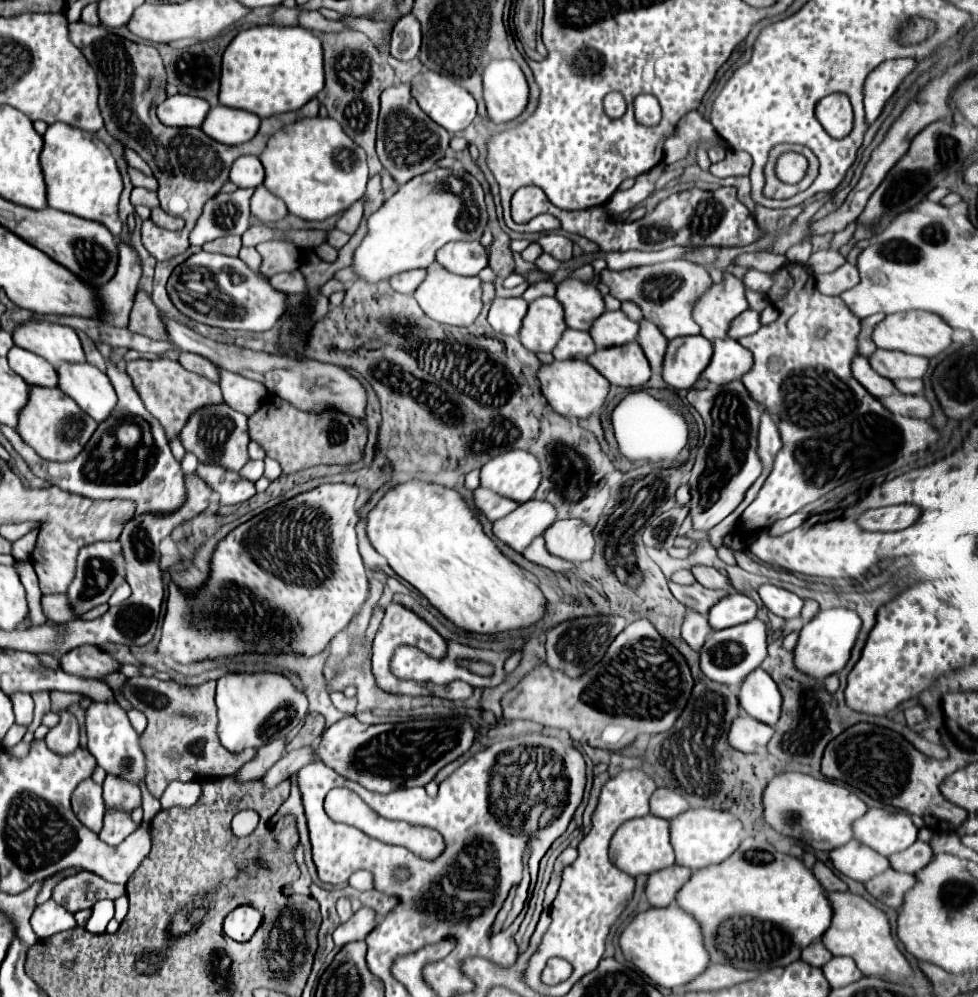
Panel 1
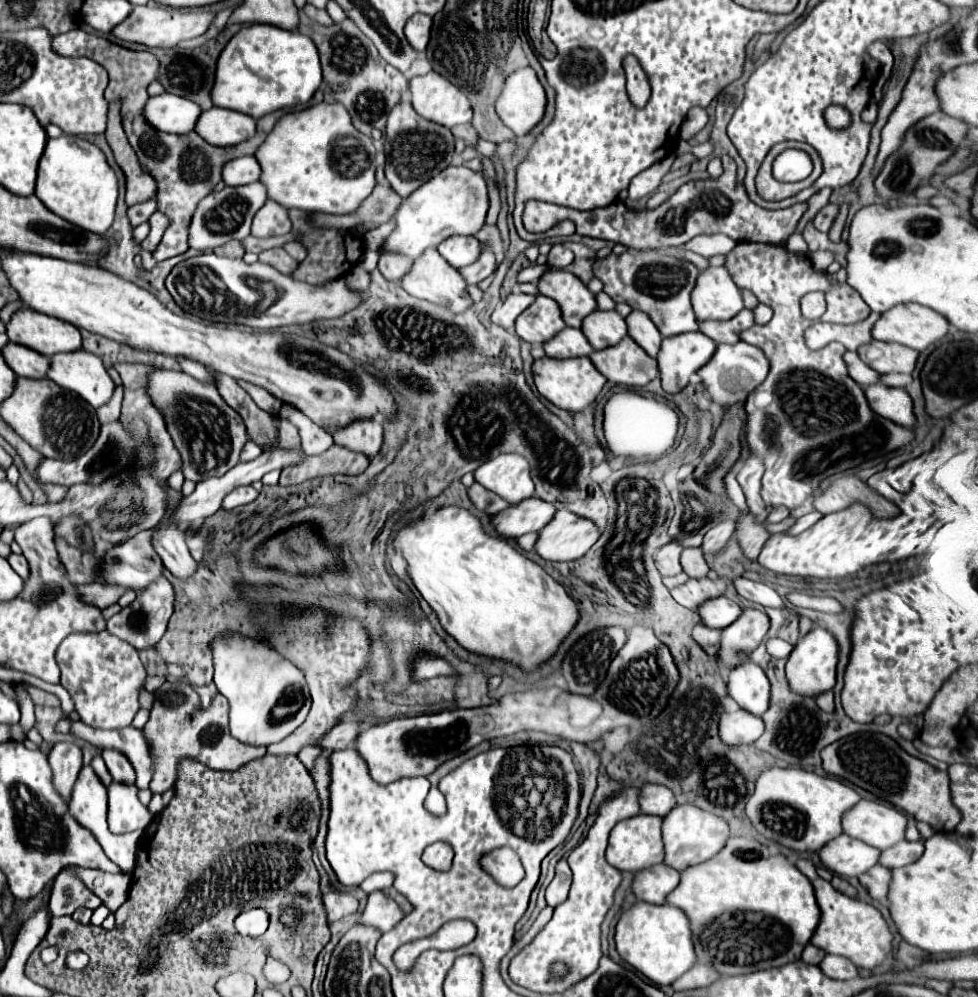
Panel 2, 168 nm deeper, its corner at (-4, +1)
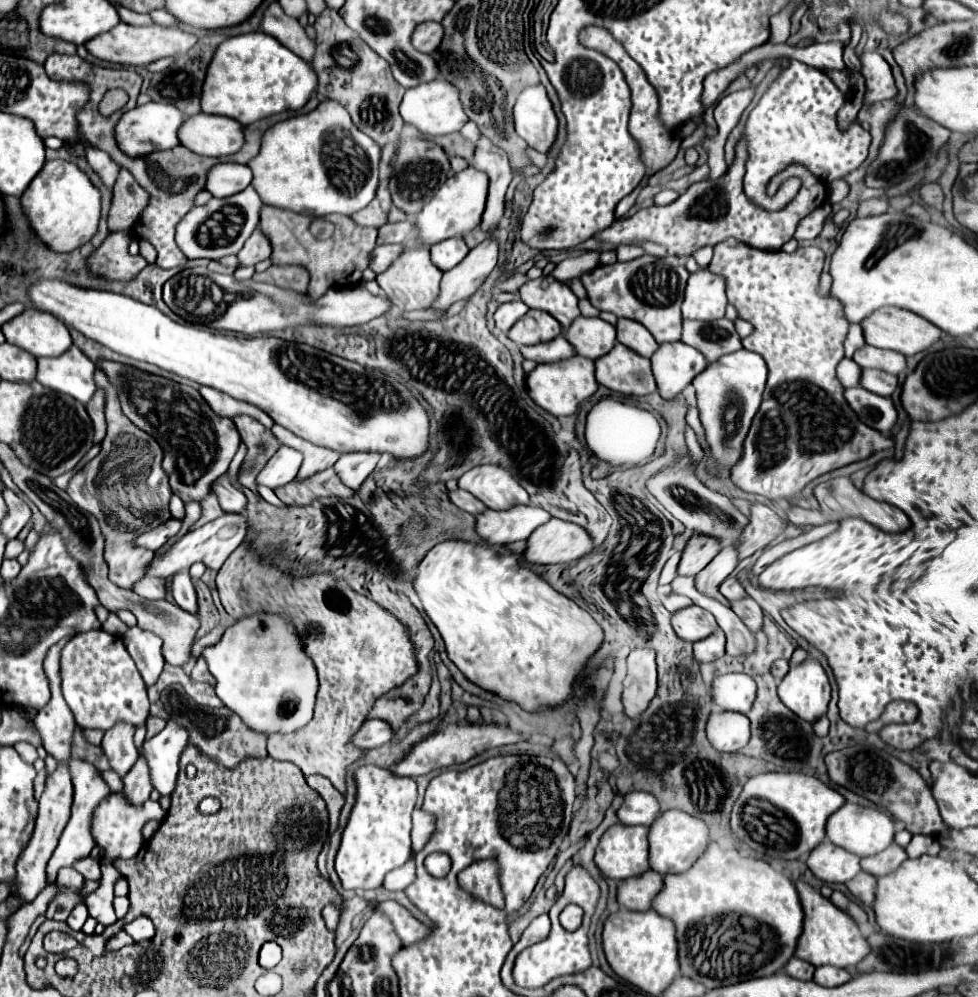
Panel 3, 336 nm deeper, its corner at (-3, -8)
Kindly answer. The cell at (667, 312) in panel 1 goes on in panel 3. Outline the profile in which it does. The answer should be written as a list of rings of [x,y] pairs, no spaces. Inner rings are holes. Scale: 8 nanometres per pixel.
[[[645,253],[639,259],[627,263],[597,265],[595,269],[583,273],[579,279],[589,293],[589,301],[597,309],[611,311],[617,317],[639,321],[651,331],[657,343],[681,339],[681,329],[683,329],[681,303],[683,303],[689,271],[685,269],[679,257],[671,257],[671,255],[653,257]]]

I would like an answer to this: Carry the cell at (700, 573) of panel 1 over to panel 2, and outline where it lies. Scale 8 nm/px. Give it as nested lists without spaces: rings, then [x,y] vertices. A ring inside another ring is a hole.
[[[684,548],[680,554],[680,562],[690,578],[706,578],[706,572],[710,570],[702,556],[702,548]]]

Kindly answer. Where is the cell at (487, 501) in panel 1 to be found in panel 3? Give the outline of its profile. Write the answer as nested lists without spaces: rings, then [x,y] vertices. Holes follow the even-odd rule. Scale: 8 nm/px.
[[[463,489],[451,491],[451,493],[449,493],[449,499],[451,499],[459,509],[463,509],[463,511],[467,511],[467,513],[471,513],[471,515],[479,515],[479,513],[483,513],[483,511],[487,509],[485,503],[481,503],[477,497],[473,497],[471,493],[467,493],[467,491],[463,491]]]

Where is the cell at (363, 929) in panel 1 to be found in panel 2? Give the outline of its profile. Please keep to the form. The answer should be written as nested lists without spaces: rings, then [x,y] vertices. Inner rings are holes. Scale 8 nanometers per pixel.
[[[372,892],[368,896],[368,904],[360,916],[358,922],[362,924],[370,924],[376,926],[382,932],[392,930],[400,920],[404,918],[402,908],[384,892]]]

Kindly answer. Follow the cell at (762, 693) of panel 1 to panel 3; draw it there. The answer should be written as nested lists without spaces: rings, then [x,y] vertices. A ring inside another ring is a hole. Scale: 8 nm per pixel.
[[[745,673],[721,675],[713,681],[713,701],[725,711],[749,713],[757,697],[757,685],[753,677]]]

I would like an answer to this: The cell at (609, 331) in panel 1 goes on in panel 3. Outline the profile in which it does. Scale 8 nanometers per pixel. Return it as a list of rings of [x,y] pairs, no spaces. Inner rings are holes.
[[[577,317],[567,329],[565,337],[569,339],[569,343],[573,343],[579,355],[585,355],[593,361],[611,351],[617,343],[615,327],[599,317]]]

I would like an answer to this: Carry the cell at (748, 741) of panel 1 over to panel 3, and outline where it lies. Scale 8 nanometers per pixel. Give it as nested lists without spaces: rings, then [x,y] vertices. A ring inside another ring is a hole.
[[[711,713],[707,721],[707,739],[717,751],[741,751],[751,739],[751,723],[747,715],[741,713]]]

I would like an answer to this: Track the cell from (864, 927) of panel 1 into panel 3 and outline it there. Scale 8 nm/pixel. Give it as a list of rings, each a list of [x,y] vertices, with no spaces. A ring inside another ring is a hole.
[[[799,879],[795,883],[795,887],[797,887],[797,893],[801,897],[803,911],[805,911],[803,933],[801,933],[801,939],[797,941],[795,955],[799,959],[813,963],[815,967],[821,967],[821,965],[835,965],[835,967],[843,967],[843,969],[857,967],[857,963],[861,963],[869,955],[871,945],[869,945],[867,937],[861,933],[855,919],[849,913],[835,907],[829,899],[825,899],[821,893],[817,893],[803,879]]]

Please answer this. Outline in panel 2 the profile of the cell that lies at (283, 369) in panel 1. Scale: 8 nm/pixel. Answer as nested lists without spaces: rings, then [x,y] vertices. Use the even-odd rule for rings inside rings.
[[[380,420],[354,422],[354,424],[334,432],[334,442],[338,446],[346,446],[348,450],[366,454],[368,458],[374,458],[380,452],[382,440],[384,440],[384,432],[382,432]]]

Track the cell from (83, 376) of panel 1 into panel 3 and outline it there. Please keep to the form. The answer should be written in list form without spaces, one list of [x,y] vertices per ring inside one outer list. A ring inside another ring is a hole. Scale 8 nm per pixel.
[[[75,345],[69,351],[65,351],[65,355],[41,357],[37,359],[37,363],[37,381],[43,387],[71,395],[83,405],[87,405],[93,399],[97,391],[93,379],[97,365],[89,361]]]

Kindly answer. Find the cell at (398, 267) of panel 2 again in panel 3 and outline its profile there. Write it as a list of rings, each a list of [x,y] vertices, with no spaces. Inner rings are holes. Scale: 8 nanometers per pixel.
[[[379,245],[379,247],[375,247],[369,267],[375,273],[387,271],[393,265],[393,261],[403,253],[403,249],[405,249],[405,245]]]

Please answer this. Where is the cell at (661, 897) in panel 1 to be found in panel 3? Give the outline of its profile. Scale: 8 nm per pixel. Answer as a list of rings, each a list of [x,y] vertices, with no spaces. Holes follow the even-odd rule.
[[[649,869],[645,871],[645,875],[621,881],[617,891],[617,901],[621,907],[631,911],[649,911],[653,899],[661,889],[663,889],[663,875]]]

